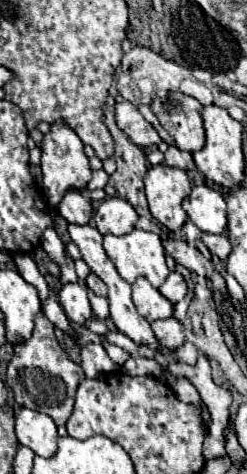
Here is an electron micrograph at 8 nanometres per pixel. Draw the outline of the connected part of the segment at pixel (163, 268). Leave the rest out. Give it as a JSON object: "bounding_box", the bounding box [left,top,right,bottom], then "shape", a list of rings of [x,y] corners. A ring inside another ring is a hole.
{"bounding_box":[103,228,169,288],"shape":[[[135,228],[133,232],[123,234],[123,236],[107,234],[103,240],[103,248],[105,248],[107,256],[111,258],[111,262],[115,264],[119,276],[131,284],[135,282],[135,278],[143,276],[153,284],[153,288],[159,288],[165,282],[165,278],[169,276],[169,268],[165,264],[165,250],[163,250],[161,238],[155,232],[145,232],[145,230]]]}

